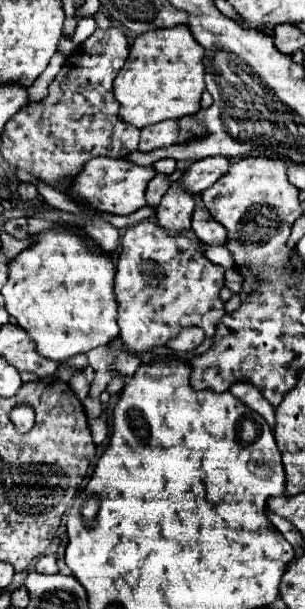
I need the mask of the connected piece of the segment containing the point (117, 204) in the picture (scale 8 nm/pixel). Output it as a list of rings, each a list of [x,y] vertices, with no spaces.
[[[98,156],[84,164],[84,170],[76,176],[72,194],[82,202],[90,202],[96,210],[110,214],[132,214],[146,204],[146,186],[156,176],[154,166],[138,166],[128,158]]]

